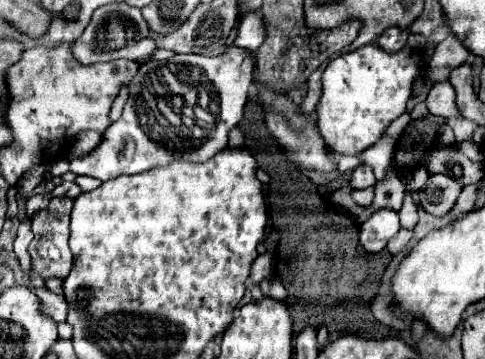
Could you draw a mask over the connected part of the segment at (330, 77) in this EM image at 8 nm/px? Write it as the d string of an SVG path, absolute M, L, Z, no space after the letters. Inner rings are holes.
M374 43L330 61L322 75L322 95L316 103L316 127L326 147L338 155L358 155L372 147L388 125L406 111L412 83L420 73L420 63L422 57L408 47L388 55ZM410 61L416 63L410 65Z

